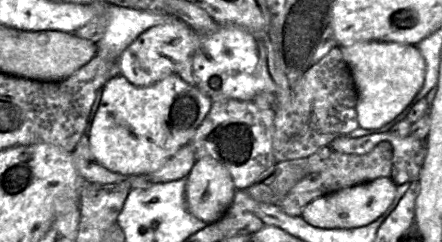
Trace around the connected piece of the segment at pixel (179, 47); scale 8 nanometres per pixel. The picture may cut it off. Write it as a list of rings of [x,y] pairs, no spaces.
[[[180,19],[154,26],[123,51],[119,59],[120,73],[137,87],[151,86],[177,73],[179,65],[198,50],[200,41],[201,35]]]

